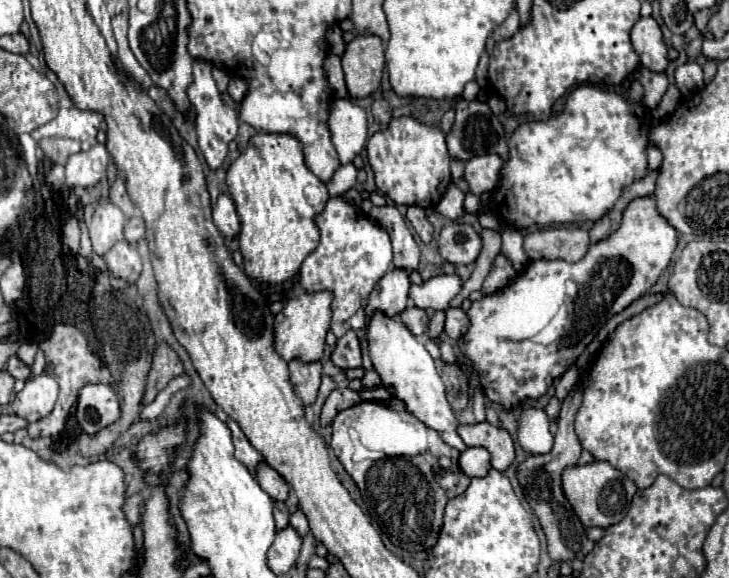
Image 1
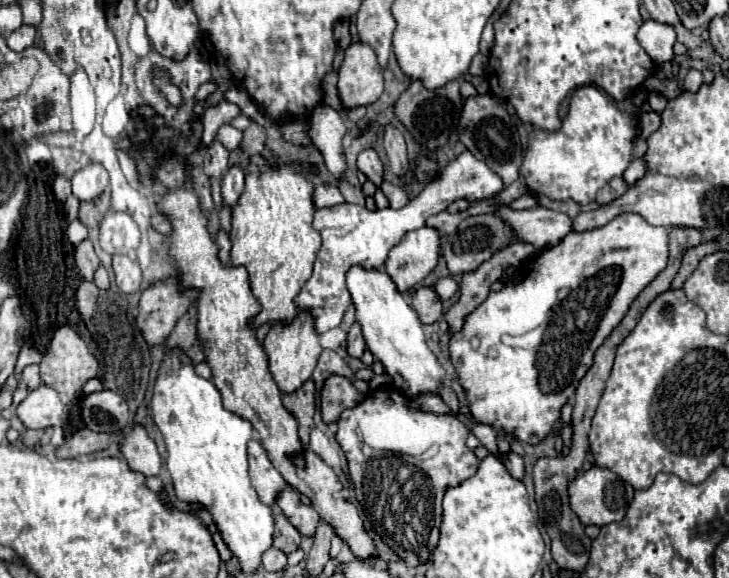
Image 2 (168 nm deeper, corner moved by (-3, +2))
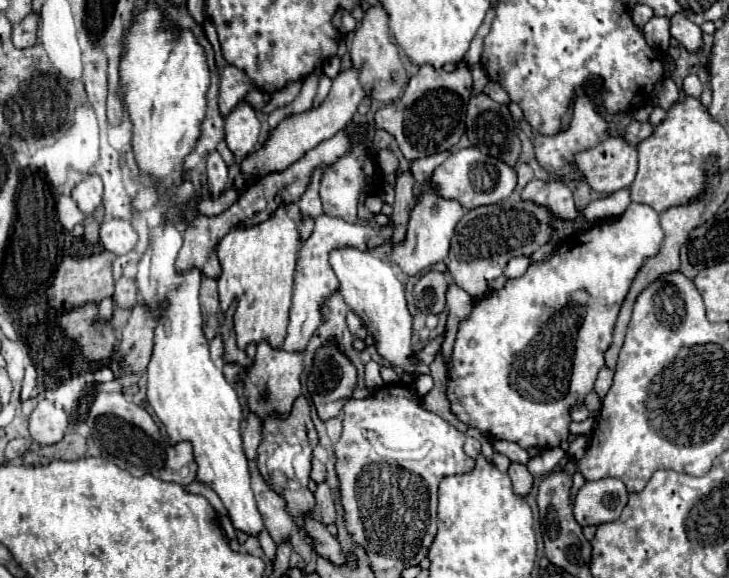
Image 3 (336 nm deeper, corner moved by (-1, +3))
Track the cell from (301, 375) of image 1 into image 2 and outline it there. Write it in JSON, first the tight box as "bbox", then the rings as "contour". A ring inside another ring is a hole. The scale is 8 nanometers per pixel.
{"bbox":[282,378,316,446],"contour":[[[310,378],[296,392],[284,394],[282,402],[296,416],[296,420],[300,424],[300,428],[298,428],[300,440],[302,440],[302,446],[306,446],[308,438],[310,438],[310,432],[314,428],[314,422],[312,422],[314,408],[316,408],[316,386],[314,386],[314,380]]]}

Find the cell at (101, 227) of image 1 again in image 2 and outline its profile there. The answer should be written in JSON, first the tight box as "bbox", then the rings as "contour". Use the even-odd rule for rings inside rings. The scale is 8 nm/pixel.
{"bbox":[100,208,140,254],"contour":[[[110,208],[100,222],[100,246],[108,254],[134,254],[138,242],[140,232],[132,216]]]}

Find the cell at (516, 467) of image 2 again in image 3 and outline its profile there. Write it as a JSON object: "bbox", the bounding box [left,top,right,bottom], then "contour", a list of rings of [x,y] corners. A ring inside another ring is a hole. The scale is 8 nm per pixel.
{"bbox":[508,463,534,497],"contour":[[[512,463],[510,469],[508,469],[508,475],[510,475],[510,479],[512,479],[512,489],[514,489],[514,493],[520,495],[520,497],[526,497],[526,495],[530,493],[530,489],[532,489],[532,483],[534,483],[534,479],[532,479],[530,471],[526,469],[526,465],[522,465],[522,463]]]}

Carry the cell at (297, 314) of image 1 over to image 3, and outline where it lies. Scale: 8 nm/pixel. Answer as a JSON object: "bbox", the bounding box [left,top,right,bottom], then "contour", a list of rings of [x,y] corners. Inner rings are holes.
{"bbox":[244,341,304,419],"contour":[[[266,341],[258,343],[258,351],[254,363],[248,369],[248,377],[244,379],[244,397],[248,411],[258,419],[266,419],[268,415],[288,417],[292,403],[300,395],[300,373],[304,369],[304,353],[288,353],[284,349],[272,349]]]}

